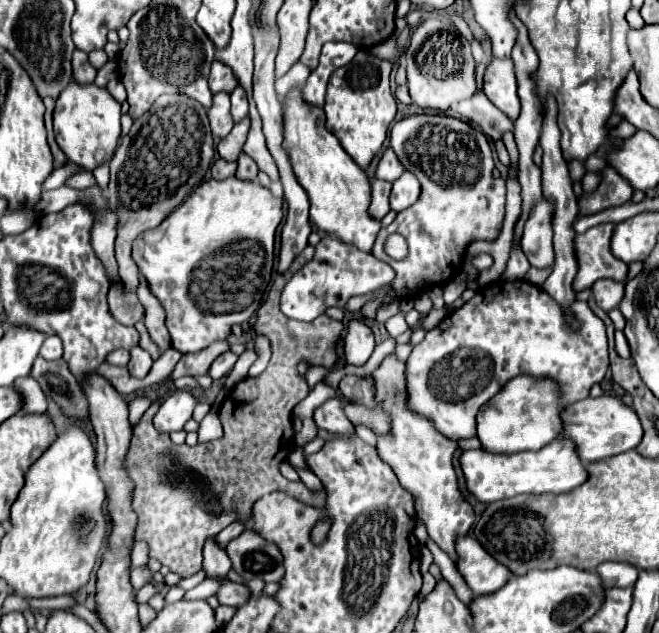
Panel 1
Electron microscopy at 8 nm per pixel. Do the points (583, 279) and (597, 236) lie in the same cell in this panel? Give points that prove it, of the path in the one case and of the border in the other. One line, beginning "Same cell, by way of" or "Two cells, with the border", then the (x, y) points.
Same cell, by way of (596, 258)

